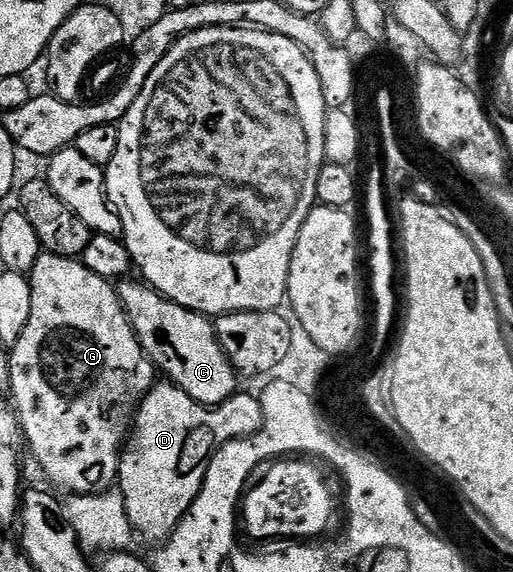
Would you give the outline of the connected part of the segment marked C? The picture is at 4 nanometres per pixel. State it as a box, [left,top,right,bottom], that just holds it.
[119,281,238,409]

